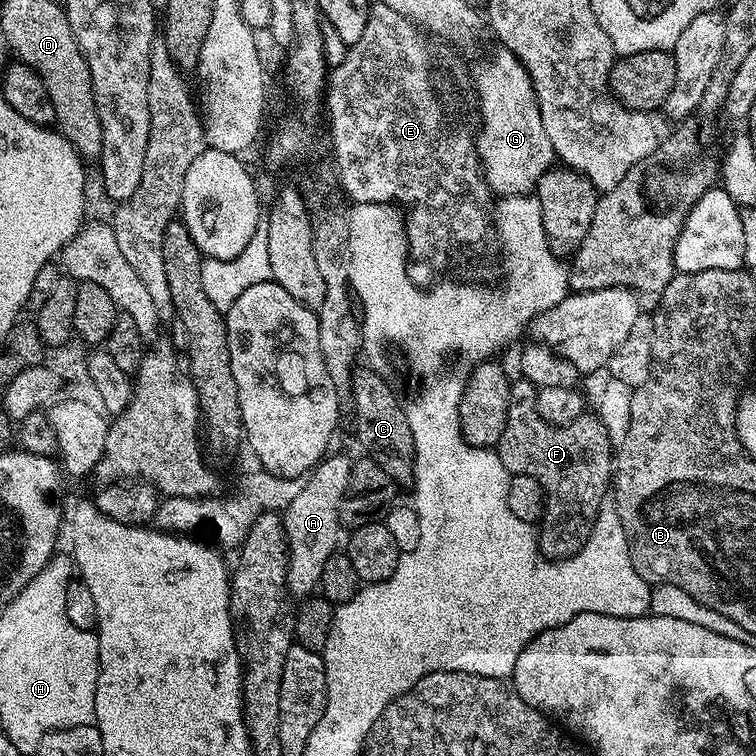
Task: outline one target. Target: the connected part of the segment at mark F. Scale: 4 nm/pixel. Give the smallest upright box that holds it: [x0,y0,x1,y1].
[494,378,614,560]

